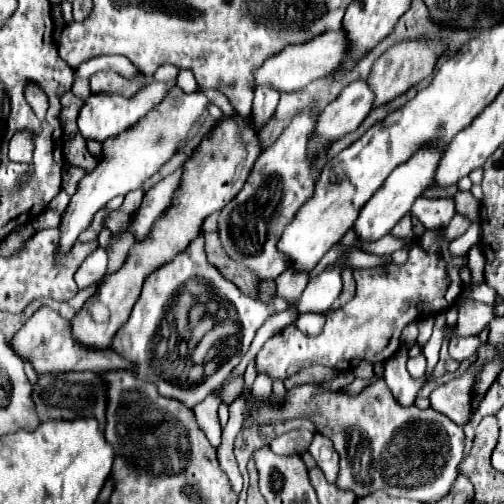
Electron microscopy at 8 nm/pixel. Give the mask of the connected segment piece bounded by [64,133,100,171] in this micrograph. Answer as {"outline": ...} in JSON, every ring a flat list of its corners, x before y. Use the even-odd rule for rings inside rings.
{"outline":[[76,133,76,135,70,137,70,139,66,139,64,157,66,157,66,163,78,165,78,167,82,167,84,171,92,171,92,169,100,163,98,157,94,157,94,155,88,153,86,141,84,141,84,137,82,137,80,133]]}

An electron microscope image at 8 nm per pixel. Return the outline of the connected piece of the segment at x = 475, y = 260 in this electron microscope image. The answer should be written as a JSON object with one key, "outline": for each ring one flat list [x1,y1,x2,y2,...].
{"outline":[[474,245,468,253,468,269,472,273,474,283,482,283,484,279,484,253,480,253,480,245]]}

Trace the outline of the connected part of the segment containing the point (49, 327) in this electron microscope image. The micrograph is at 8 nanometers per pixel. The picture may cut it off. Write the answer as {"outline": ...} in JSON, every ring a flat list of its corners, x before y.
{"outline":[[40,307,26,323,24,327,14,335,14,339,10,341,12,347,16,349,16,353,20,357,30,359,30,363,34,365,36,373,56,373,56,371,88,371,92,369,94,373,106,373,110,369,132,369,134,365,130,361,126,361,120,353,116,353,114,349,106,347,106,349,88,349,84,345,80,345,74,337,72,337,72,329,70,329,70,321,62,319,54,309,50,307]]}

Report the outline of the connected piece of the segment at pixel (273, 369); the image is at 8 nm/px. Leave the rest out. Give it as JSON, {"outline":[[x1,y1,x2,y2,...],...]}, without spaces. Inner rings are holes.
{"outline":[[426,229,414,241,410,255,408,255,408,261,404,265,388,263,388,265,374,267,374,269,352,269,354,279,356,279,356,295,352,297,352,301,348,305,328,313,328,319,326,319,322,333,318,333,314,337,300,333,294,325,288,325,276,337,268,339,256,357,258,371,266,371,272,379,276,379,276,377,286,379,288,375,294,375,300,369,310,367,310,365,326,365,326,367,332,367,338,371,352,371,364,359,372,361,372,363,388,361,400,347,400,335,402,335,404,327,420,319,420,305,422,303,424,303,424,315,426,315,426,307,428,307,428,315,436,311,436,301,440,303,440,313,442,313,448,307,452,307,452,303,462,293,460,269,466,267,466,255,460,255,460,257,450,255,448,245,450,245,450,241,446,237,442,237,440,231]]}

